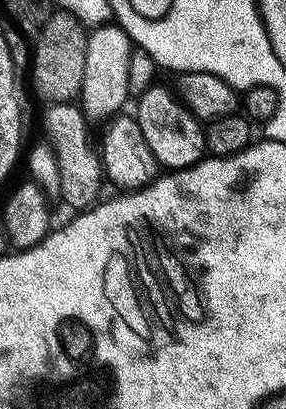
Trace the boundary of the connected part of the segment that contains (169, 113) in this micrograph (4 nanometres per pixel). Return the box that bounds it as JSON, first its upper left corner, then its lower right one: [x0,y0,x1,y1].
[135,84,207,172]

